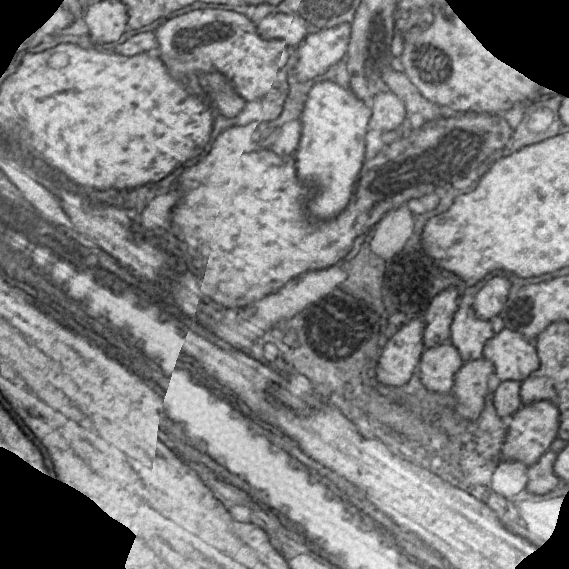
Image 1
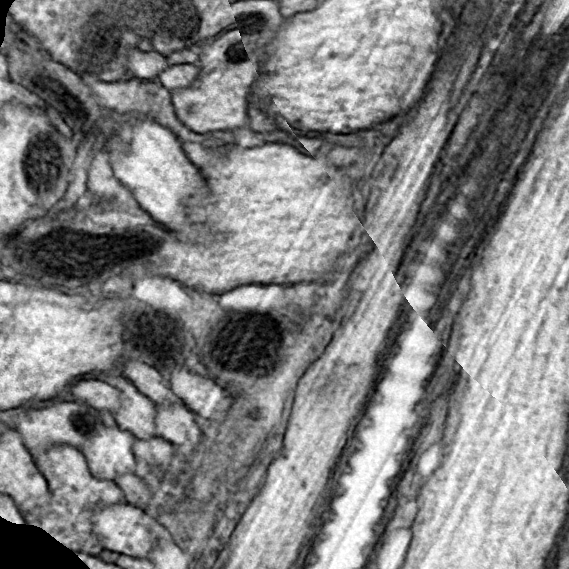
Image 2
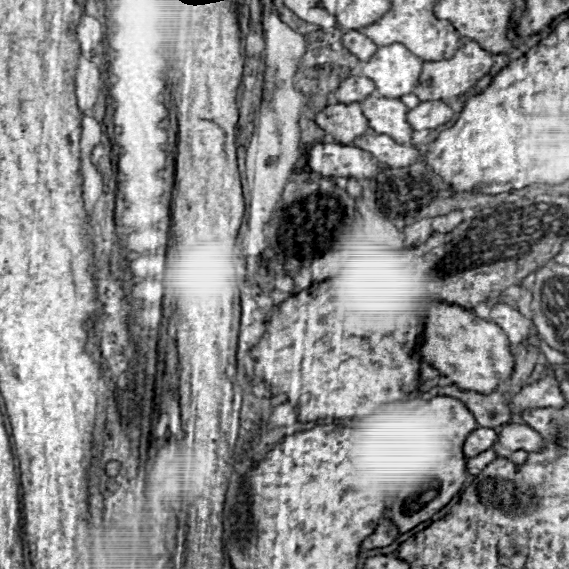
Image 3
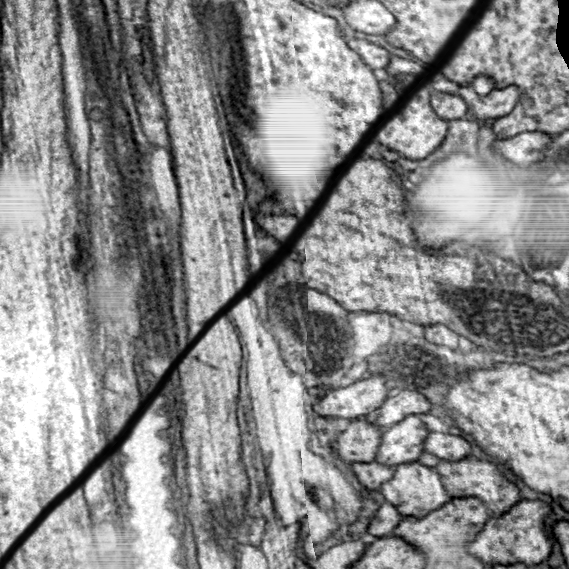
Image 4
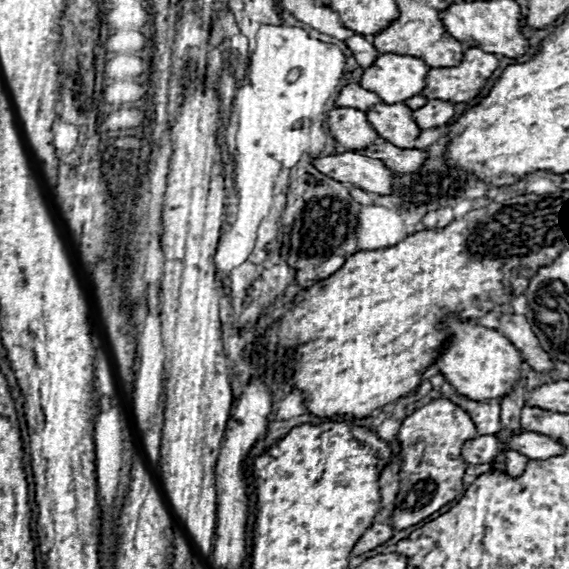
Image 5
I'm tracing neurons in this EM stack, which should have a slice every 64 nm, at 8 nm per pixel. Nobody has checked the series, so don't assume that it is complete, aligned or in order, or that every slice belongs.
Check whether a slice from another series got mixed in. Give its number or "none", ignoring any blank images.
none

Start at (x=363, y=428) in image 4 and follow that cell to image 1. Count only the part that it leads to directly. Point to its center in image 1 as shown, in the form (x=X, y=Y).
(x=439, y=363)

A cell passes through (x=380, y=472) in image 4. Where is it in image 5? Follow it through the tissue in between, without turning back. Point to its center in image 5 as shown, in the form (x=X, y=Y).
(x=352, y=96)

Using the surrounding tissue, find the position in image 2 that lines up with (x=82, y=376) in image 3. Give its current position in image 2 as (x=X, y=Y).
(x=500, y=270)

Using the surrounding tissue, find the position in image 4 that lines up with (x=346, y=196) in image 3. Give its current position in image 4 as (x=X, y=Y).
(x=342, y=367)

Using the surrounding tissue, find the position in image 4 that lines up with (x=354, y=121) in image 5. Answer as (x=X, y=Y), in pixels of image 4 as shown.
(x=369, y=445)

